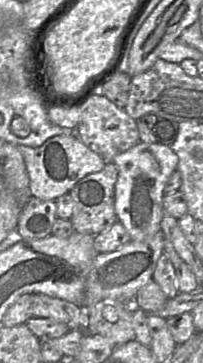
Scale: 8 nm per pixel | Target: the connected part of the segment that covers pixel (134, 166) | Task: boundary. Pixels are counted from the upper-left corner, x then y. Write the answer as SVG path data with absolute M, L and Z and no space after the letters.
M140 141L112 159L112 163L118 168L115 212L118 221L125 227L132 240L150 238L161 231L161 221L165 215L164 188L172 173L177 170L178 162L178 156L169 146Z

